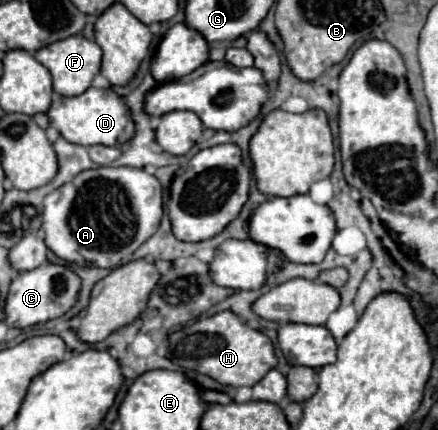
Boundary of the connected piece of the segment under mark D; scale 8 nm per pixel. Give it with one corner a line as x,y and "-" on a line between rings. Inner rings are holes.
88,88
84,94
74,96
74,98
54,96
54,102
48,110
48,118
50,118
50,124
68,142
80,144
80,146
86,146
86,148
96,146
96,144
120,146
120,144
130,142
136,134
136,124
130,118
128,104
112,88
106,88
106,90

